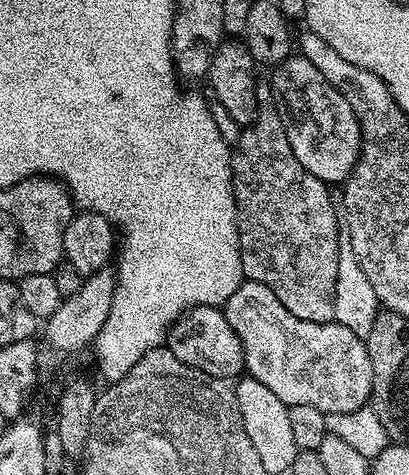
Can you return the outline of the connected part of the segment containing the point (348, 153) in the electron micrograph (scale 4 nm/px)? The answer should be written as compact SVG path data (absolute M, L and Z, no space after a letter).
M301 55L285 57L279 65L273 66L268 80L275 96L280 119L286 128L286 138L292 147L292 155L300 159L304 171L312 171L316 179L334 187L345 182L362 150L360 123L348 107L348 99L308 63Z

